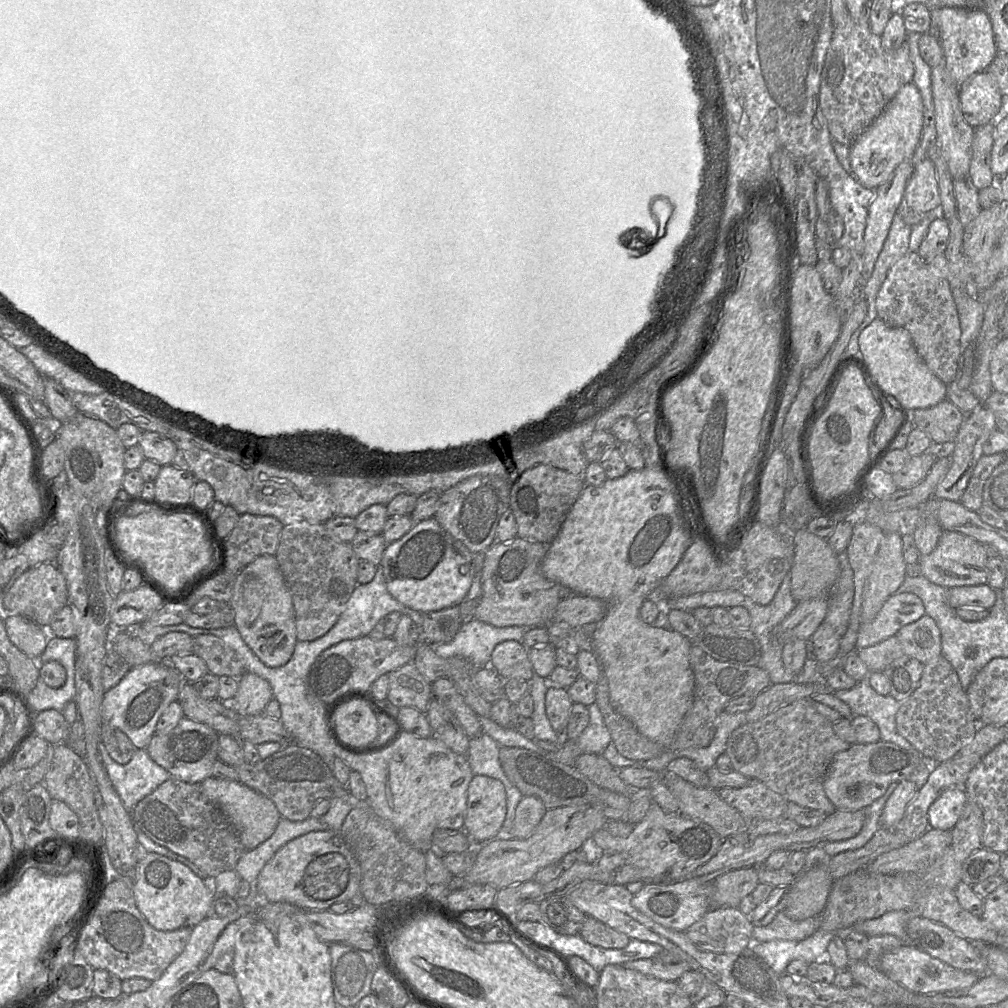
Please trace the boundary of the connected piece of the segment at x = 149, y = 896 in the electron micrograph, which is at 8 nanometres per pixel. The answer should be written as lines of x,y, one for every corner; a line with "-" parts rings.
147,853
138,860
133,878
137,908
145,920
159,931
195,927
213,912
214,894
190,868
157,853

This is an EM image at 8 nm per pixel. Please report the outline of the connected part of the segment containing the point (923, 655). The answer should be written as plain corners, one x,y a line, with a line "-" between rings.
927,614
902,627
895,636
900,641
904,654
919,660
924,665
941,655
940,630

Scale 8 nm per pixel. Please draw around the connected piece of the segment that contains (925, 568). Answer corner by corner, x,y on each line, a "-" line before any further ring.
942,530
935,549
930,554
921,556
919,564
922,575
929,581
946,588
952,588
987,584
987,559
988,556
982,543
957,531

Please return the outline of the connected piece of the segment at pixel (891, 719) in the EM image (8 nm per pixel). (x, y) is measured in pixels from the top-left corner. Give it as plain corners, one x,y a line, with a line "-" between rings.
868,679
857,682
849,690
836,690
833,693
850,707
853,715
866,716
872,720
880,730
882,741
894,743
912,754
920,754
897,731
896,713
901,702
894,697
878,694

